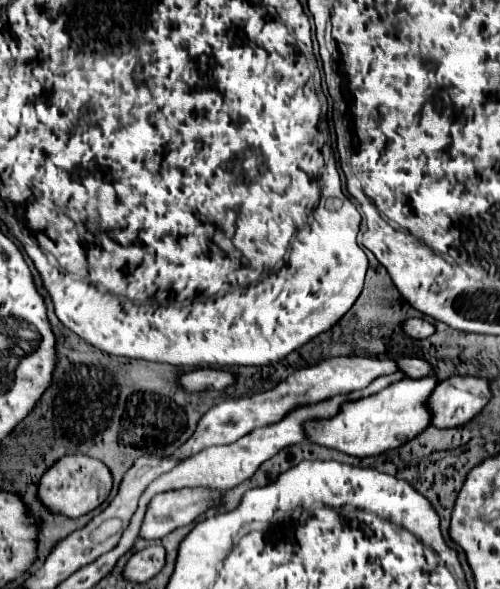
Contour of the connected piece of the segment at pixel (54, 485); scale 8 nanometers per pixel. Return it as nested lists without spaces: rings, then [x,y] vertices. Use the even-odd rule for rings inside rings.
[[[66,455],[58,463],[54,463],[40,481],[38,495],[46,507],[54,513],[62,513],[66,517],[80,517],[96,507],[100,507],[112,491],[112,473],[110,469],[86,455]]]

